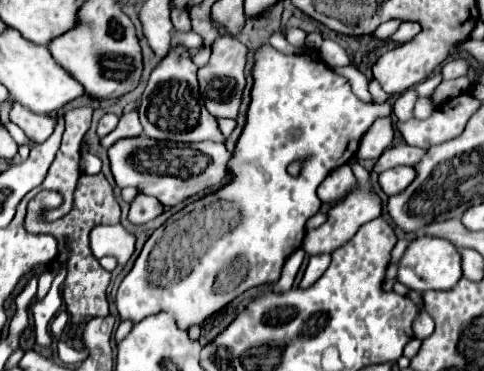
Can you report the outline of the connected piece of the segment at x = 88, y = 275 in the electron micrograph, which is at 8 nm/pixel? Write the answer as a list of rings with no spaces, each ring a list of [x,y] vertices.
[[[81,174],[79,182],[77,182],[77,190],[75,190],[75,206],[73,210],[59,218],[54,222],[39,222],[39,202],[47,200],[47,192],[45,196],[39,192],[31,202],[27,205],[27,216],[25,216],[25,230],[31,234],[51,234],[58,241],[59,254],[57,259],[59,262],[65,262],[67,267],[67,280],[63,284],[63,298],[69,306],[75,308],[67,308],[69,314],[73,316],[75,322],[83,320],[87,317],[105,317],[109,314],[109,302],[107,302],[107,284],[111,280],[111,274],[107,270],[101,268],[101,264],[97,262],[97,258],[93,258],[91,250],[89,250],[89,230],[95,224],[119,224],[119,204],[113,196],[113,190],[109,186],[109,182],[105,180],[105,176],[99,174]]]

